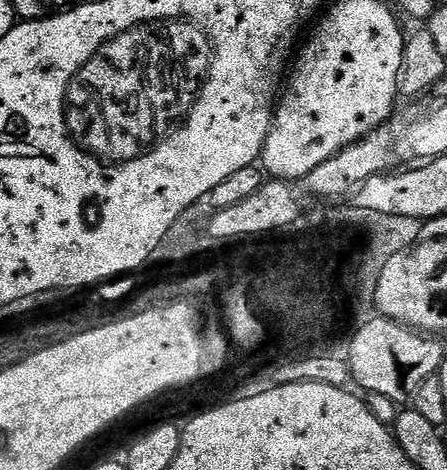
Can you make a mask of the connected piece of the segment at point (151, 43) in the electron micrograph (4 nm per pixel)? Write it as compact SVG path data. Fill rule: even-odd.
M190 20L141 22L117 34L81 66L66 87L66 127L71 138L110 164L131 162L145 154L190 113L211 57L209 37ZM82 109L86 115L78 114Z

